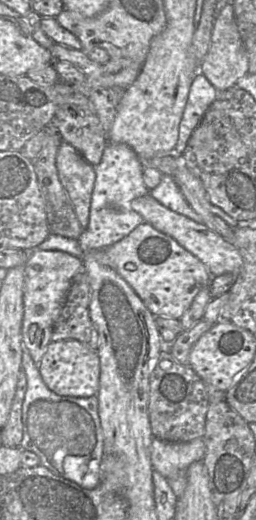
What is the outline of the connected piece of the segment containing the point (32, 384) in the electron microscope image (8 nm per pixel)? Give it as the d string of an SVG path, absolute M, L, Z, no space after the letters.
M27 351L22 357L27 388L22 404L23 438L19 450L35 453L40 465L83 488L95 489L102 483L101 459L104 433L96 396L76 398L60 396L50 390L40 375L38 364Z

